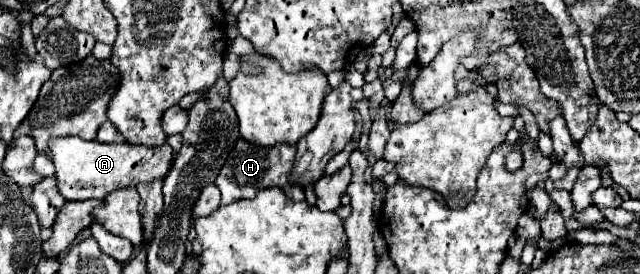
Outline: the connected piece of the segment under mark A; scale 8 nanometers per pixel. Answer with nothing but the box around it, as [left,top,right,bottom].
[49,137,173,201]

